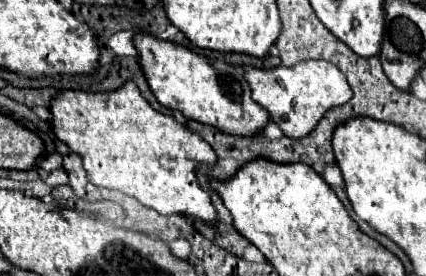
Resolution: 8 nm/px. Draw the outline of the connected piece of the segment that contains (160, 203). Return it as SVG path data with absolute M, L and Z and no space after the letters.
M133 81L111 93L63 91L53 99L51 115L55 135L73 153L81 155L93 185L131 195L161 215L185 215L205 223L217 221L211 197L195 177L197 163L217 163L215 151L173 117L157 113Z

